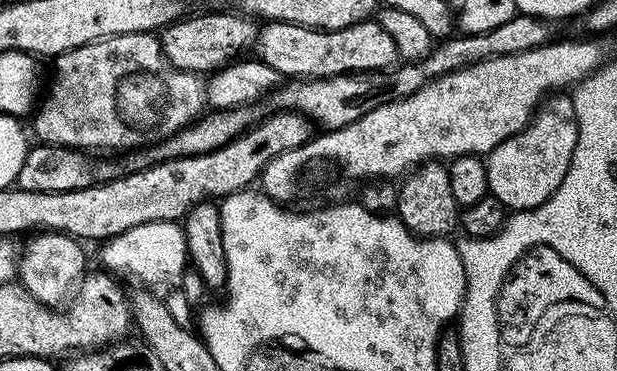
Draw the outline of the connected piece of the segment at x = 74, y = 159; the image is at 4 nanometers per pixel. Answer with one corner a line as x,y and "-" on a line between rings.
250,103
246,106
224,108
222,110
207,110
199,119
192,120
186,128
180,132
174,132
168,140
161,140
157,144
150,145
146,150
132,150
122,157
119,168
111,158
95,158
82,160
80,153
73,148
58,148
55,144
42,142
28,147
25,154
25,162
19,171
17,187
30,192
72,192
78,188
90,188
105,180
114,180
120,173
140,172
142,168
148,168
151,164
159,164
162,160
172,160
182,156
200,156
205,152
225,146
241,133
247,131
252,124
258,124
263,119
264,109
259,109
258,103

